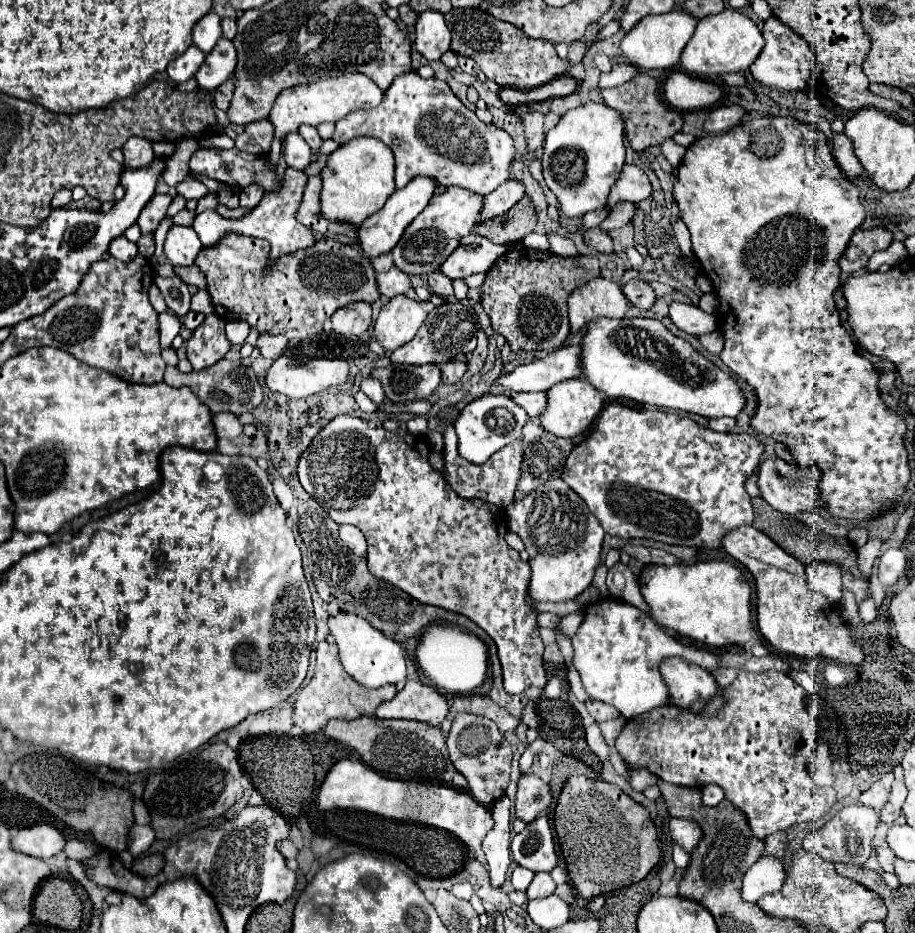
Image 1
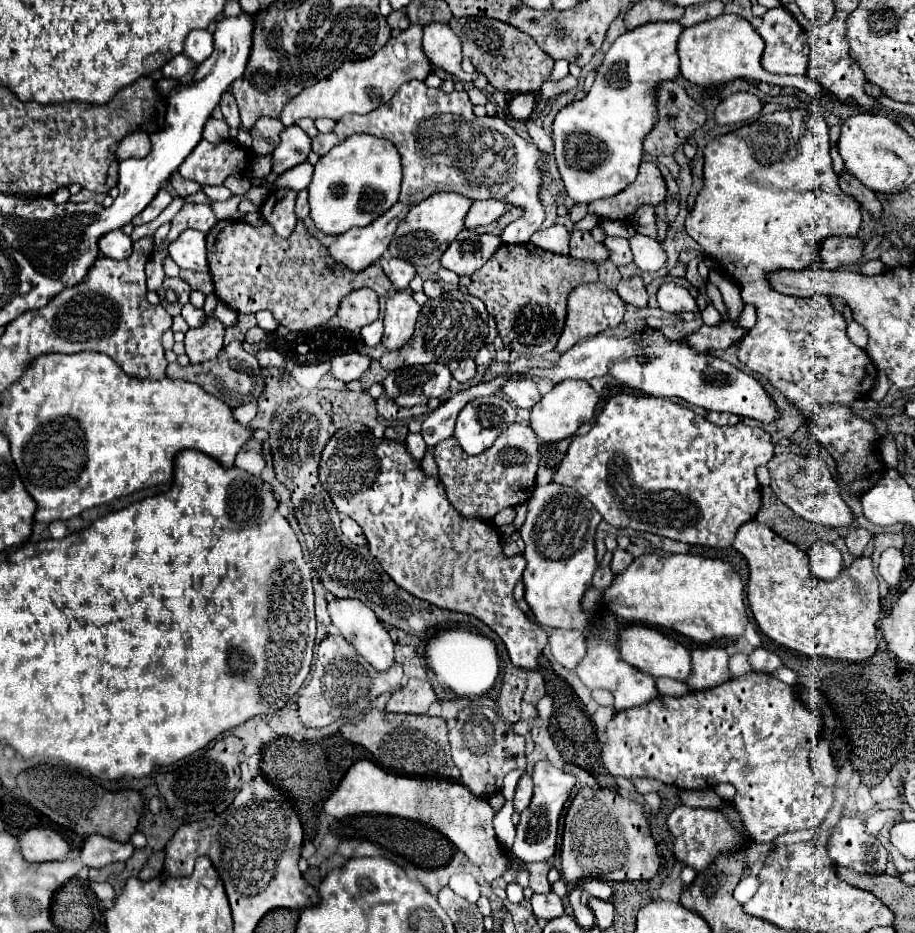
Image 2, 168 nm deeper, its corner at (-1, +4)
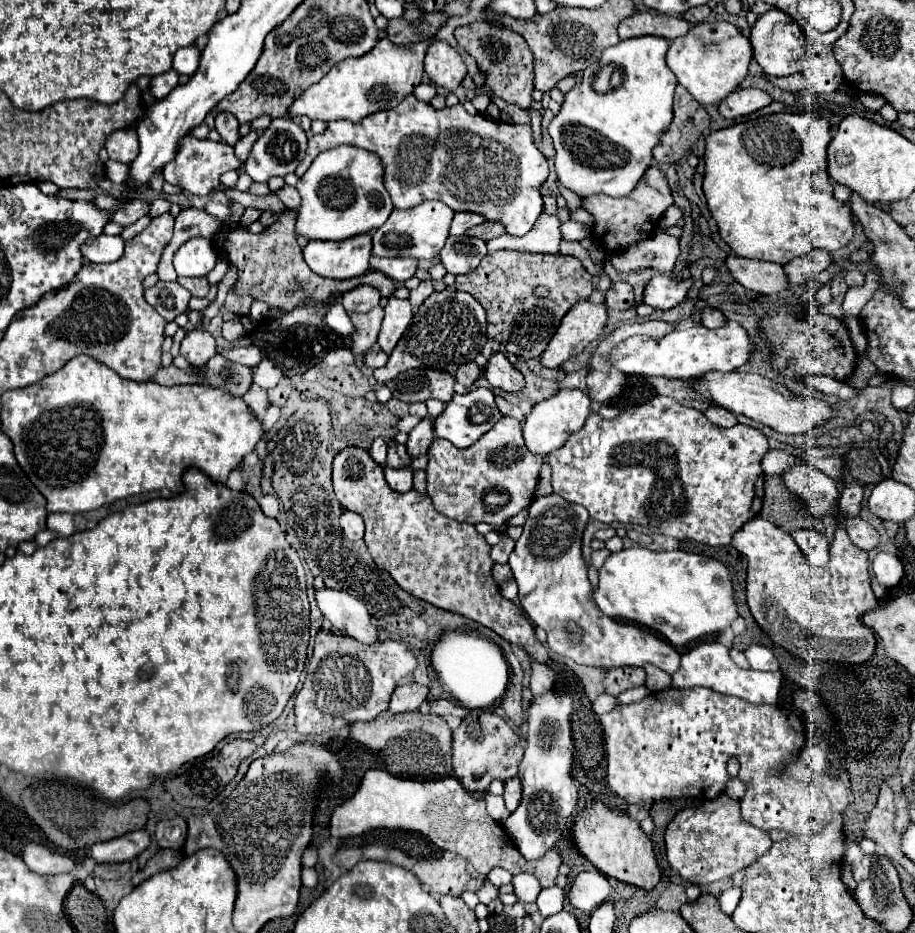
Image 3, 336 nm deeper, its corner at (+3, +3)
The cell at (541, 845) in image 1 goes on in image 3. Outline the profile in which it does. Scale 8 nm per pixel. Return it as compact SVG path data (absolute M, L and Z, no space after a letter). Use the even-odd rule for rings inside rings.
M553 690L533 696L527 716L527 748L519 762L519 780L523 784L523 798L519 808L503 822L505 832L527 860L541 858L561 838L561 830L577 812L577 788L571 780L573 766L573 738L569 718L573 714L573 700L559 696Z

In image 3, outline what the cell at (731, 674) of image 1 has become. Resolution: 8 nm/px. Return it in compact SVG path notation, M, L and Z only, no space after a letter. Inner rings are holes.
M751 644L747 650L745 650L745 656L749 660L749 666L755 668L755 670L761 670L761 672L775 672L779 668L777 664L777 658L773 656L773 652L765 646L759 646L759 644Z

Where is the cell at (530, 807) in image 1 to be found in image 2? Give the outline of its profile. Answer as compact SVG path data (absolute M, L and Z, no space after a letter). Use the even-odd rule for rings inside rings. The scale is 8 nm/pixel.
M523 775L517 783L515 791L515 813L523 813L529 807L529 801L533 799L533 779L531 775Z

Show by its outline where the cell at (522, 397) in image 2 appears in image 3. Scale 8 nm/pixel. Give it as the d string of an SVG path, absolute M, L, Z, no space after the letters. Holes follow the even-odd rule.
M499 350L491 352L491 358L483 368L483 376L489 380L491 386L503 388L507 392L519 392L525 384L521 372L515 370L513 364L507 360L507 356Z

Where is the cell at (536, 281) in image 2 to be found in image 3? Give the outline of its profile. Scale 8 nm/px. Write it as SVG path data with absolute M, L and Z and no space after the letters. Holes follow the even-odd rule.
M499 250L487 254L477 270L457 276L455 288L469 292L487 312L487 336L501 342L507 352L529 360L543 354L549 340L557 332L561 318L579 300L587 300L593 292L591 276L573 256L565 254L531 254ZM535 288L547 288L547 296L535 296Z

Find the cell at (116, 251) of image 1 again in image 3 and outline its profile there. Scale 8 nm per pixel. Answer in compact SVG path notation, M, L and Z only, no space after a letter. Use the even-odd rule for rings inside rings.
M105 236L91 238L81 246L81 254L85 260L93 264L107 264L115 262L123 254L123 238L121 236Z

